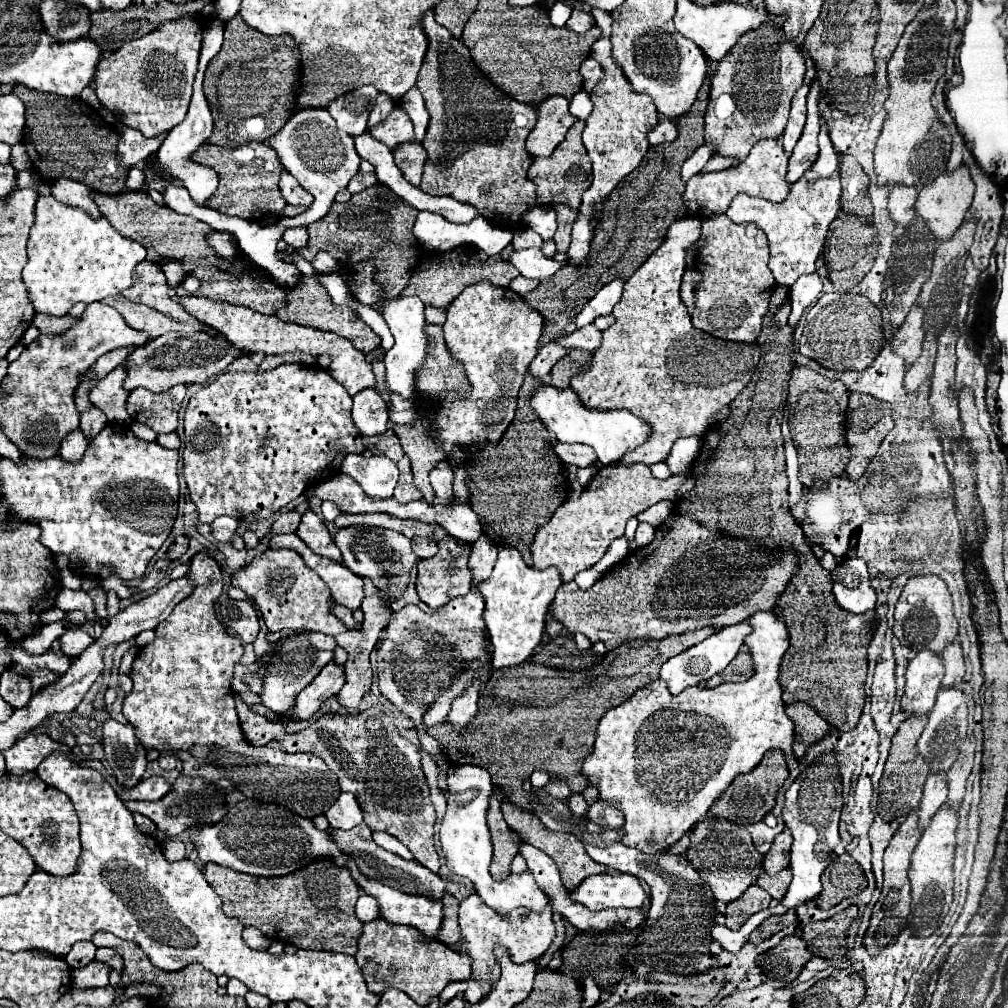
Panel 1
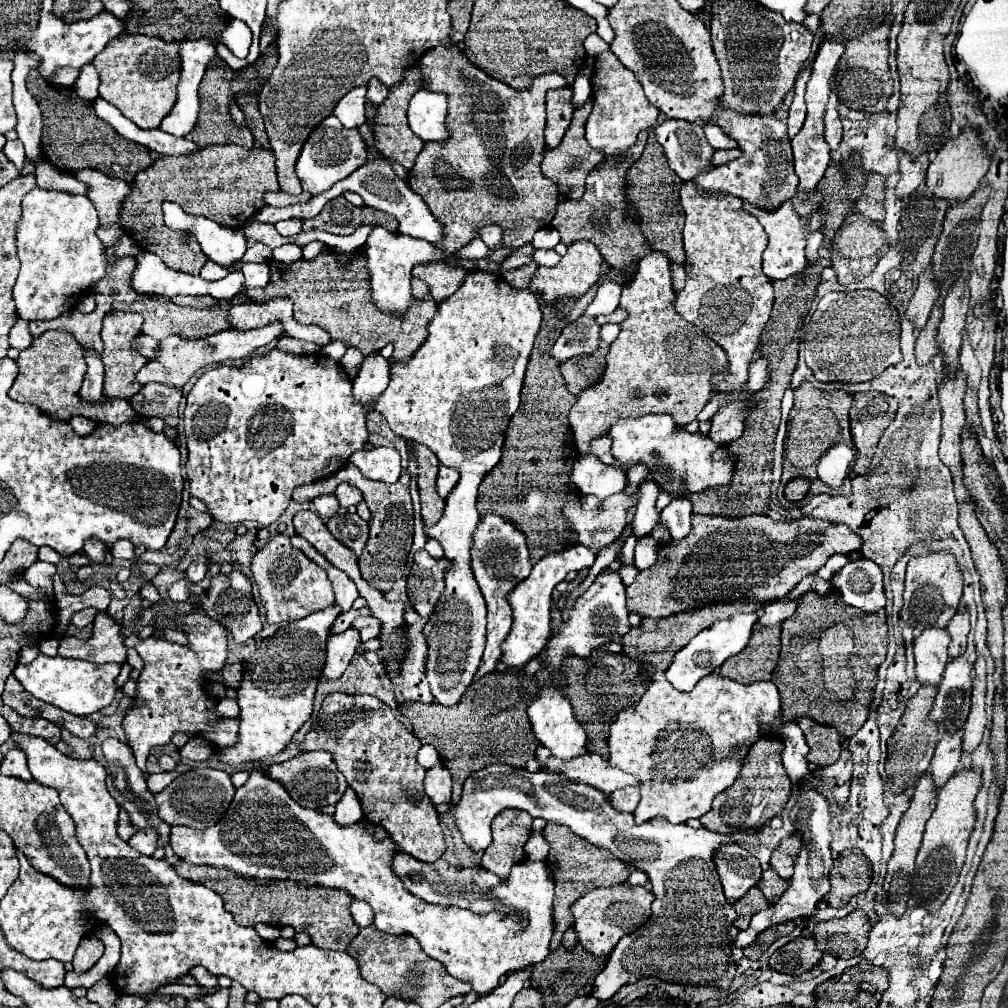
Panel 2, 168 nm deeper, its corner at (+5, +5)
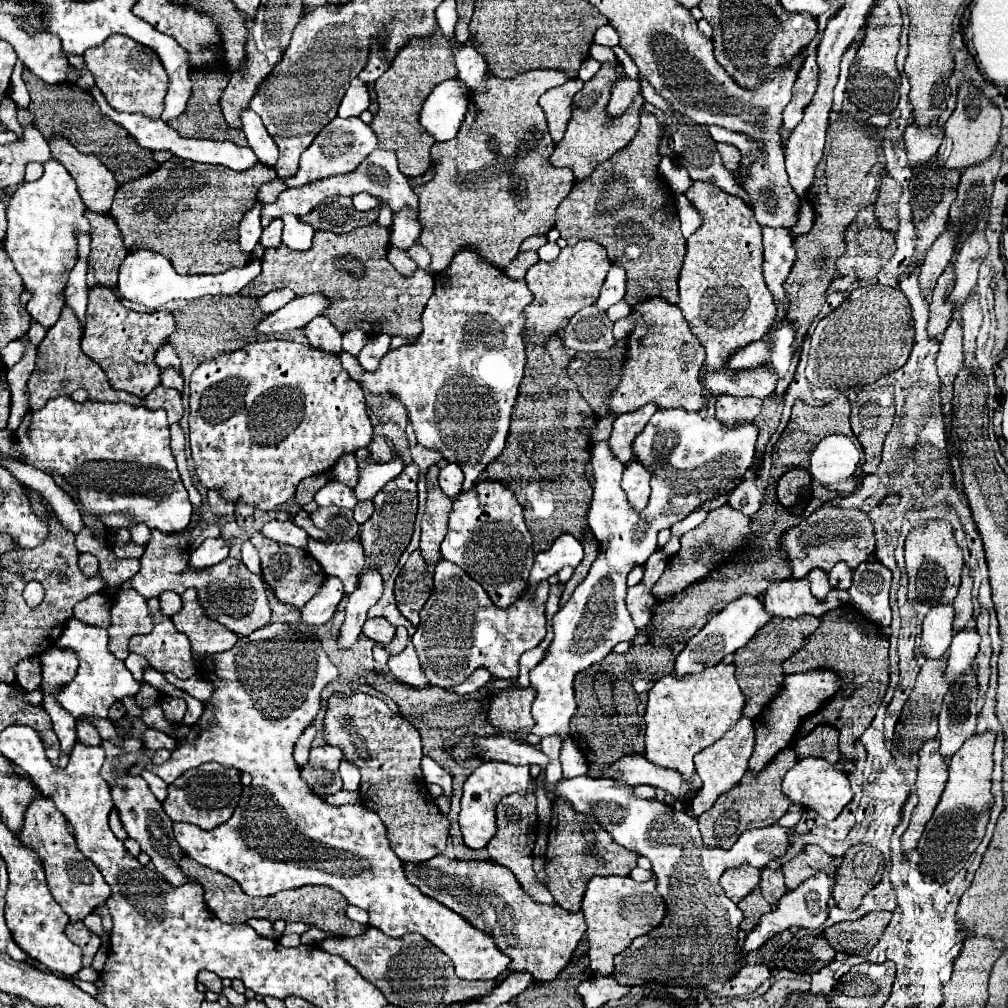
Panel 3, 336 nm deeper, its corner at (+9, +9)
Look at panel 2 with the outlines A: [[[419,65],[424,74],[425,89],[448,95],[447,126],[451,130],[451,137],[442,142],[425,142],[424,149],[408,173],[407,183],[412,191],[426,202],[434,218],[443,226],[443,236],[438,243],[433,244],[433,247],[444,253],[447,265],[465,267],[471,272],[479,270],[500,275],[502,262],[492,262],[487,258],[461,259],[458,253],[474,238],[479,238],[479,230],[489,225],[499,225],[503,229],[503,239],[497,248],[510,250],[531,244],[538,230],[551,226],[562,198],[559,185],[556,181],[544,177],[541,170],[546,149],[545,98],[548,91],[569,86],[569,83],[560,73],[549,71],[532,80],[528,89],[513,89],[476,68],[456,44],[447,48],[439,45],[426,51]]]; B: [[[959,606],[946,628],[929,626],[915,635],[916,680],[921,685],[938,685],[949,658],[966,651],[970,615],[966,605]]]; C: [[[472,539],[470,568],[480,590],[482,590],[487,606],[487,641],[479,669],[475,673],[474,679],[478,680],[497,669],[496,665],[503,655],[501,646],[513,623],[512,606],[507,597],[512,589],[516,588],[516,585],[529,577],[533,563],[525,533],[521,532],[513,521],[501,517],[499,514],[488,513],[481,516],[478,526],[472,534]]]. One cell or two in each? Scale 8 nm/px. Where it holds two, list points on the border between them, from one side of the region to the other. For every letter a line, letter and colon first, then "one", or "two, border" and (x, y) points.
A: one
B: two, border (946, 628), (950, 638), (947, 646), (949, 657)
C: one

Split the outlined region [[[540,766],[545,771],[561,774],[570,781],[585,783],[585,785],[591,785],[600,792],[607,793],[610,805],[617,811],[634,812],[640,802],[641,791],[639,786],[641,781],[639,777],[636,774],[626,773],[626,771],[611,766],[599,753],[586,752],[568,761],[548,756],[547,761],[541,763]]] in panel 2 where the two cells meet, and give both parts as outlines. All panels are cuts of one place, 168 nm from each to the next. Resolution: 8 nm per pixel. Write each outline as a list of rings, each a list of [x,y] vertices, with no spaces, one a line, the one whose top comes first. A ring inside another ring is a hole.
[[[586,752],[571,760],[548,756],[547,761],[541,763],[545,771],[561,774],[570,781],[591,785],[600,792],[607,794],[628,786],[640,786],[641,781],[636,774],[626,773],[608,764],[599,753]]]
[[[628,786],[608,794],[610,805],[617,811],[634,812],[640,802],[639,786]]]

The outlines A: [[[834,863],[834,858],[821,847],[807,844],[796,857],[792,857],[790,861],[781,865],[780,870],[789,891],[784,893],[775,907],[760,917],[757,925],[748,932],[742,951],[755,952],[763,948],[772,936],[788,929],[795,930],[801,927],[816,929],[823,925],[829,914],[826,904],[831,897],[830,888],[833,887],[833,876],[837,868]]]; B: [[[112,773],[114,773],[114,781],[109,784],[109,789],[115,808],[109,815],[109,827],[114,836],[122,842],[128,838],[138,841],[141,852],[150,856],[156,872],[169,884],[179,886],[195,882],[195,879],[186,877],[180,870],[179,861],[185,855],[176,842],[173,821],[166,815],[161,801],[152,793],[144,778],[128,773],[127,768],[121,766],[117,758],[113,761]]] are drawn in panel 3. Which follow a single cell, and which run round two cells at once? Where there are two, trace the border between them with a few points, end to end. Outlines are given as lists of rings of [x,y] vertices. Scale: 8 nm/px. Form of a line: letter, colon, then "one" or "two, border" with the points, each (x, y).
A: two, border (832, 876), (824, 871), (816, 871), (789, 890)
B: two, border (115, 808), (123, 829), (129, 837)

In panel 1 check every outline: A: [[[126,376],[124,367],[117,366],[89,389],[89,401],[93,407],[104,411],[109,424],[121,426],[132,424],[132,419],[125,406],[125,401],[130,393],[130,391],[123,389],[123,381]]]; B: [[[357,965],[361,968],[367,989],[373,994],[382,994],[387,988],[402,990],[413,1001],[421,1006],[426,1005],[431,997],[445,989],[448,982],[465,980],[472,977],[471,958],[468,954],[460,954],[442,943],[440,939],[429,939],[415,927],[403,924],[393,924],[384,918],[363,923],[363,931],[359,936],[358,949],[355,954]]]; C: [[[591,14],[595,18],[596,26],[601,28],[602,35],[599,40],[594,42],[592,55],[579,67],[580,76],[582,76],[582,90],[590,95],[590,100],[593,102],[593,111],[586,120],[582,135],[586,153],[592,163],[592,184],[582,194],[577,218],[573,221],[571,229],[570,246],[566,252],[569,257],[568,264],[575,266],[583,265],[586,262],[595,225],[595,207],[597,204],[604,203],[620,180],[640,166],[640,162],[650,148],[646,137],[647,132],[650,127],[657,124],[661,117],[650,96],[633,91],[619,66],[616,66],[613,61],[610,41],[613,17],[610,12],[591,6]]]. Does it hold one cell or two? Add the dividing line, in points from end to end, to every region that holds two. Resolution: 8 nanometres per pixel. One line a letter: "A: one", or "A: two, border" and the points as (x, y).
A: one
B: one
C: two, border (592, 55), (603, 68), (604, 76), (596, 84), (590, 95)

